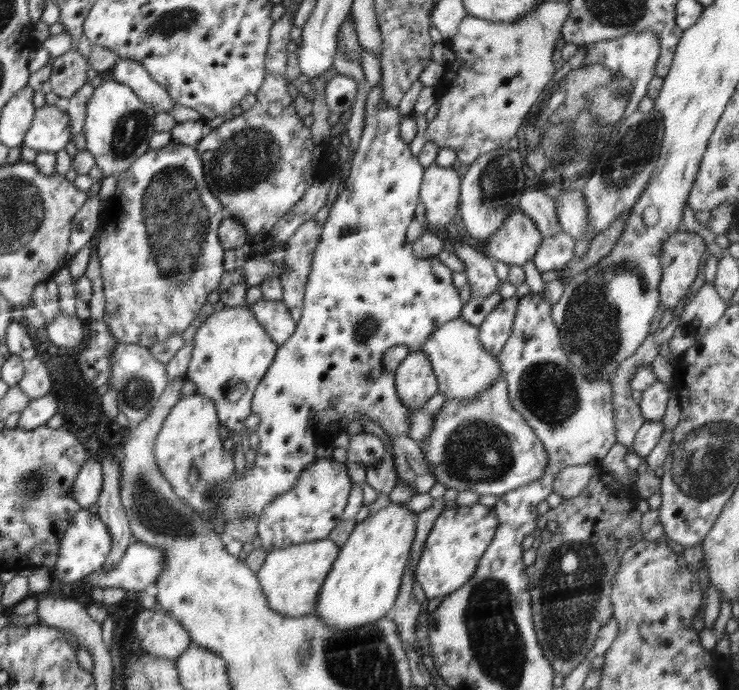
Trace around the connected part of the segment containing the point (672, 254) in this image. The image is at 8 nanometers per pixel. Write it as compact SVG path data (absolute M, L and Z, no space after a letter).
M678 231L676 233L673 234L673 236L669 239L665 241L665 244L662 246L662 249L660 249L660 266L662 266L662 279L660 279L660 285L658 287L658 307L659 305L662 305L664 307L664 312L662 314L662 316L665 314L665 312L670 311L670 310L675 310L676 306L679 303L679 300L681 298L683 298L683 296L686 296L686 294L688 293L688 291L690 290L690 286L692 286L692 284L694 283L694 281L696 280L697 276L698 276L698 272L700 272L700 266L703 266L702 263L702 256L704 256L704 252L706 252L707 246L705 245L705 242L703 240L703 238L701 238L699 236L699 234L697 233L692 233L692 232L688 232L688 231Z

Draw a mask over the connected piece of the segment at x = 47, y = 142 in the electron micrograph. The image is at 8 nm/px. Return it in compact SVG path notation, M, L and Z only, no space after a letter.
M44 105L35 110L35 120L23 139L23 146L36 152L58 152L71 142L72 124L65 108Z

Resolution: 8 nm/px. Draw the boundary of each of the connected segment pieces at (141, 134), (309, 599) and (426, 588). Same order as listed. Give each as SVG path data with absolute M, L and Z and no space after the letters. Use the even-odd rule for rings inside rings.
M106 80L95 88L81 133L86 138L86 150L94 155L96 166L100 168L103 177L124 172L149 149L148 141L155 133L155 116L155 110L142 102L129 86L120 81Z
M323 538L267 553L255 575L266 595L268 608L290 617L315 614L315 604L319 599L322 583L338 556L339 548L332 540Z
M455 505L446 508L436 518L422 547L415 570L415 581L420 584L426 598L445 597L464 586L476 572L478 561L495 535L496 511L485 505Z

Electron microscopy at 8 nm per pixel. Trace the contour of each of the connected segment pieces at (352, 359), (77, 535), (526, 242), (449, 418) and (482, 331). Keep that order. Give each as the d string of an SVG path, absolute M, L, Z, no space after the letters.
M379 83L374 88L371 88L367 97L366 105L368 106L368 110L365 116L365 125L363 127L358 149L354 154L354 158L352 158L352 167L350 174L348 174L348 178L346 179L344 190L342 190L342 193L338 195L336 200L333 202L329 215L323 223L322 231L320 231L320 241L318 242L318 247L316 247L316 250L314 251L312 267L310 275L308 276L308 283L305 288L304 301L301 306L303 308L302 317L297 322L297 327L290 335L290 338L287 338L281 345L279 345L274 360L272 361L272 364L270 364L269 371L264 378L260 380L260 383L257 385L255 393L253 394L253 399L251 400L252 414L257 414L260 418L260 422L255 431L259 435L260 439L260 444L256 451L256 463L255 465L252 465L252 469L248 470L246 468L246 471L244 471L244 477L233 472L233 476L227 480L226 484L221 484L221 486L217 486L215 490L210 490L213 492L211 495L217 502L216 510L220 510L220 512L222 512L223 523L223 526L220 526L220 528L216 528L214 526L213 530L217 531L219 535L222 535L225 541L227 539L225 538L224 530L228 523L234 522L234 520L240 520L240 518L254 518L254 520L260 518L260 514L262 514L264 507L266 507L275 496L287 493L292 487L294 487L300 473L302 473L305 468L310 467L314 461L318 460L316 457L316 448L318 448L318 446L328 445L331 449L332 440L336 435L334 437L329 435L330 424L334 424L334 422L339 424L342 418L346 418L347 427L350 420L360 421L363 416L366 416L366 418L370 418L370 420L378 422L388 435L408 435L409 418L414 414L414 412L421 413L421 411L414 408L408 408L405 404L401 403L395 387L395 378L391 373L388 373L384 369L384 364L381 363L382 354L384 354L388 348L392 348L392 346L396 346L397 344L405 344L410 347L412 351L417 350L428 336L434 332L434 330L442 326L444 323L447 323L449 320L461 317L461 311L463 308L462 300L460 299L460 294L456 291L456 287L452 281L453 272L436 257L419 260L414 256L412 244L407 242L406 231L408 225L413 220L416 205L420 204L419 190L422 184L425 166L422 166L422 164L419 163L417 156L412 155L409 143L404 142L402 138L400 138L399 128L402 118L399 117L397 109L375 108L375 106L379 104L380 98L381 85Z
M88 508L80 510L62 538L59 546L59 558L53 568L53 575L66 583L86 578L91 572L98 571L106 564L107 556L111 554L111 542L110 529L98 517L98 514L92 514Z
M520 210L511 212L486 242L484 255L492 261L506 265L524 266L533 261L544 236L536 229L534 221Z
M500 376L494 384L479 395L459 401L446 399L438 414L433 416L430 434L421 444L424 460L429 464L438 484L444 484L449 490L472 490L481 494L503 495L509 490L517 489L543 475L548 455L542 441L530 428L530 425L512 406L508 396L506 380Z
M516 295L508 300L500 300L478 327L481 345L494 357L500 354L511 335L518 304L521 304L521 300Z

